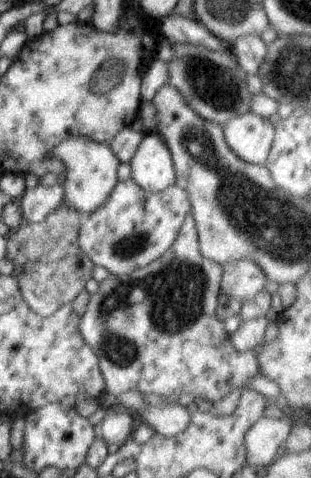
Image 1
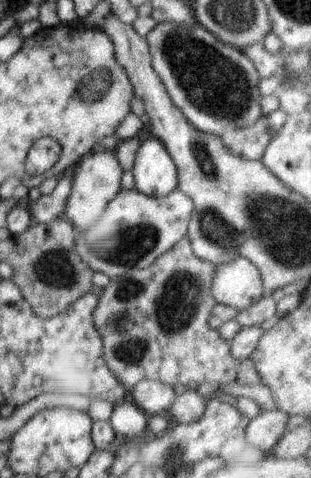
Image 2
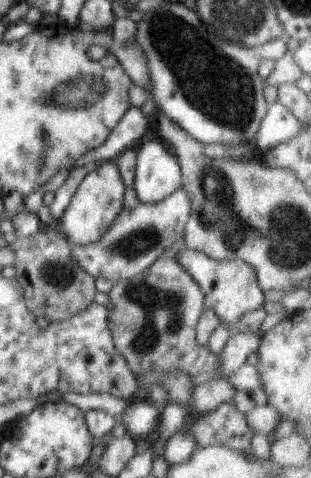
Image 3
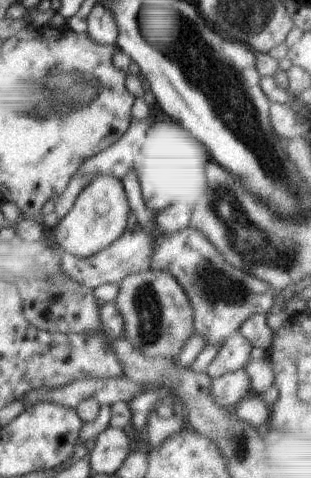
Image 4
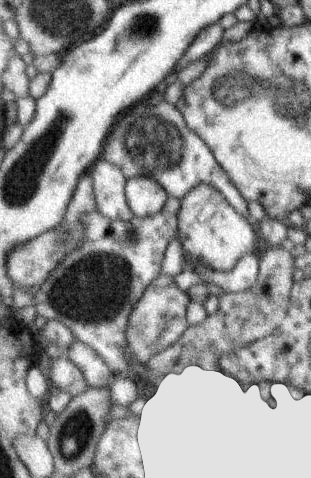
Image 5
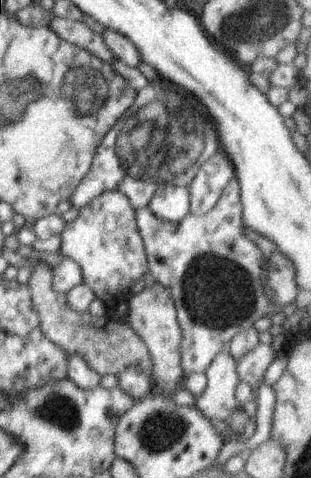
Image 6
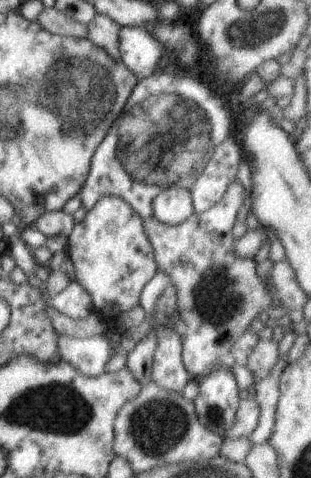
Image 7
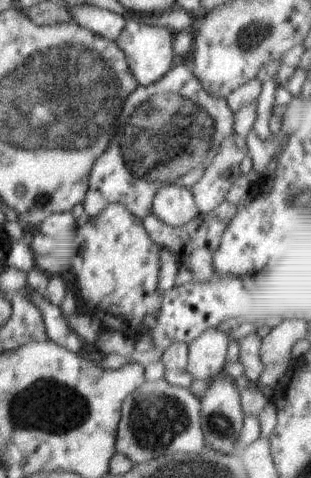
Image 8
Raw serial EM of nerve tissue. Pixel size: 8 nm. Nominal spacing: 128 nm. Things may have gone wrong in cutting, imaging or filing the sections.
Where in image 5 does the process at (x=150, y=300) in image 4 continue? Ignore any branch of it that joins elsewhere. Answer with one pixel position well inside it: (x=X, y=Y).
(x=158, y=320)

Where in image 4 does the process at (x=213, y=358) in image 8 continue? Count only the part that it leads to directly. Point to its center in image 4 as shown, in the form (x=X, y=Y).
(x=222, y=298)

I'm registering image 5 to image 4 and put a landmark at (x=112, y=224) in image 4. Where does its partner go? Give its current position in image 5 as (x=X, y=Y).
(x=198, y=224)

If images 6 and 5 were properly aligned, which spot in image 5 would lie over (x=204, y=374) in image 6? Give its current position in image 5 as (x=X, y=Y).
(x=106, y=374)

